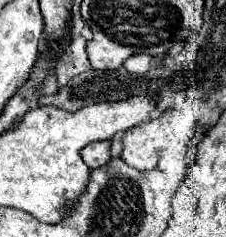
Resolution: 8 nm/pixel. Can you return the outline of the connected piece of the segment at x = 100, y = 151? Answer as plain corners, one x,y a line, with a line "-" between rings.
98,141
98,143
90,143
88,147
82,149
82,159
90,169
98,169
104,163
108,163
112,159
110,155
110,141

